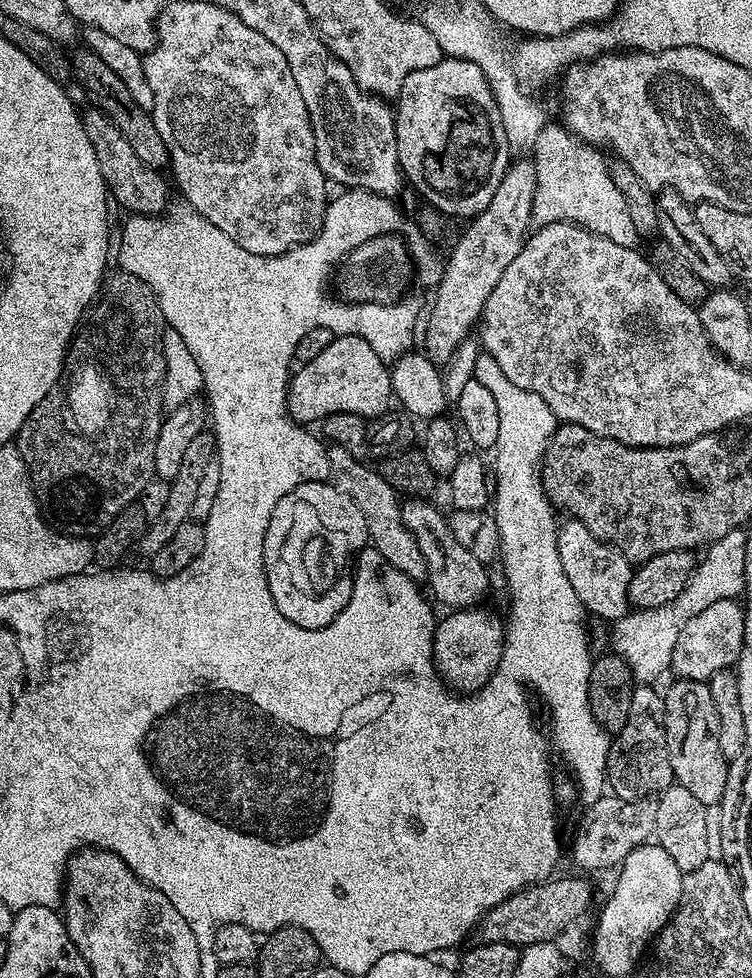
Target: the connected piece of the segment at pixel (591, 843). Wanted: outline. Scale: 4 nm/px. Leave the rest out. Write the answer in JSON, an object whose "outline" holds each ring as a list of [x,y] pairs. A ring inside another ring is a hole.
{"outline":[[[601,794],[593,804],[587,805],[588,817],[576,828],[576,841],[572,844],[572,860],[585,873],[599,868],[615,869],[640,844],[649,843],[656,830],[656,805],[651,799],[623,800],[611,794]]]}

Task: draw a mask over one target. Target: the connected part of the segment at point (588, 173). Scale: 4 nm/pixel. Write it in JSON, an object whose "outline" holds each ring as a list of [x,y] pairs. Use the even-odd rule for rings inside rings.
{"outline":[[[555,123],[544,125],[530,151],[530,159],[536,165],[533,225],[543,226],[565,220],[602,238],[610,238],[610,242],[618,242],[618,246],[633,247],[638,240],[634,222],[626,210],[626,198],[622,198],[622,190],[610,182],[608,160],[600,153],[603,151],[579,140],[563,123]]]}

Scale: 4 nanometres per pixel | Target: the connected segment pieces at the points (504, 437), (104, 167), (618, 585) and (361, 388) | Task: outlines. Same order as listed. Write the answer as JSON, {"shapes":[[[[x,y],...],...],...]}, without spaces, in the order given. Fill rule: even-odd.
{"shapes":[[[[480,354],[477,358],[474,379],[482,382],[482,386],[486,386],[490,394],[494,394],[494,403],[498,405],[498,442],[494,449],[496,455],[494,478],[506,480],[504,474],[508,474],[508,470],[526,470],[528,474],[540,472],[544,452],[558,427],[554,410],[550,410],[550,406],[546,406],[546,402],[542,402],[538,394],[522,390],[522,386],[514,386],[514,382],[510,382],[510,378],[502,374],[502,370],[490,355]]],[[[90,108],[82,116],[86,136],[94,148],[98,168],[102,171],[104,185],[109,195],[114,197],[120,206],[135,215],[159,215],[170,202],[168,186],[157,169],[148,168],[138,154],[130,147],[130,142],[119,133],[118,128],[100,111]]],[[[571,518],[559,525],[556,534],[558,558],[562,560],[562,570],[566,578],[570,578],[570,586],[574,586],[574,594],[578,594],[578,602],[582,602],[585,613],[597,616],[600,620],[615,622],[630,612],[628,587],[634,571],[633,565],[616,548],[606,542],[594,538],[582,522]]],[[[351,334],[337,335],[318,358],[299,365],[290,376],[288,415],[301,426],[312,426],[315,420],[317,423],[339,412],[375,418],[383,416],[393,404],[389,365],[370,350],[370,342]]]]}

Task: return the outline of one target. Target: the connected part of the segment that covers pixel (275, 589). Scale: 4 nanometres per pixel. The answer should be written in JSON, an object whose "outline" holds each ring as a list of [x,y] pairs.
{"outline":[[[308,478],[305,479],[303,484],[286,493],[278,502],[278,506],[274,506],[274,510],[270,514],[268,525],[266,526],[266,538],[264,539],[264,573],[266,574],[268,589],[274,598],[274,606],[278,606],[280,613],[290,622],[294,622],[303,628],[325,628],[347,606],[352,593],[354,561],[369,543],[368,527],[366,526],[366,518],[362,518],[362,510],[358,510],[358,506],[354,506],[354,502],[350,502],[350,498],[346,498],[346,494],[338,491],[335,484],[331,482],[323,484],[324,482],[320,478]]]}

